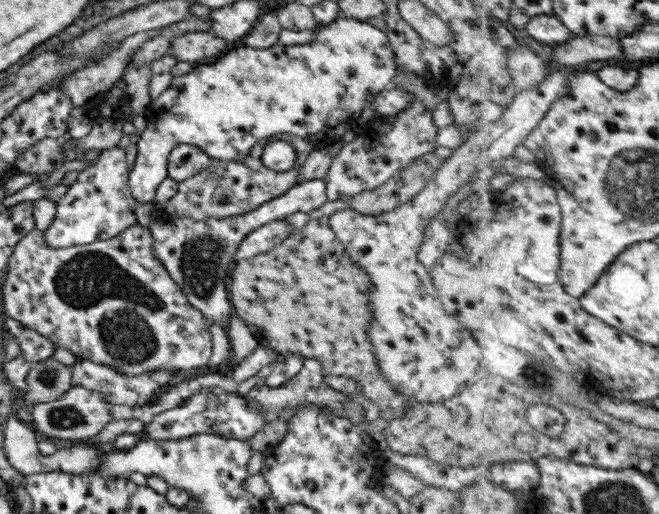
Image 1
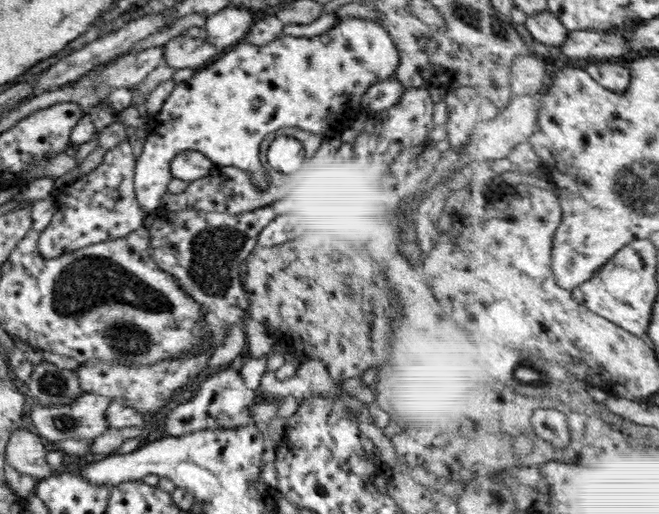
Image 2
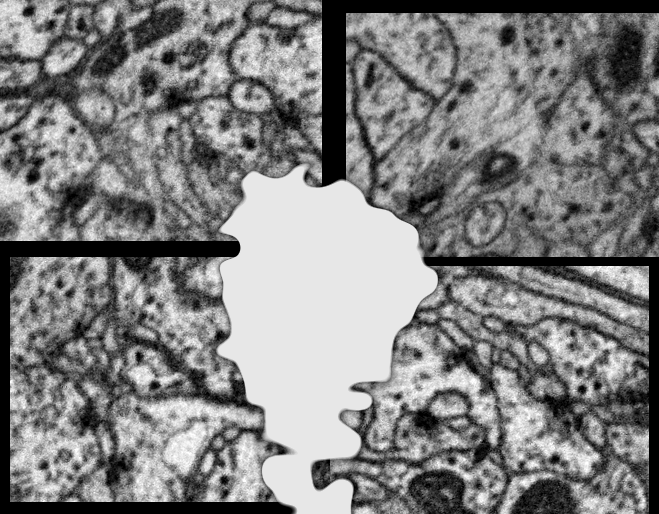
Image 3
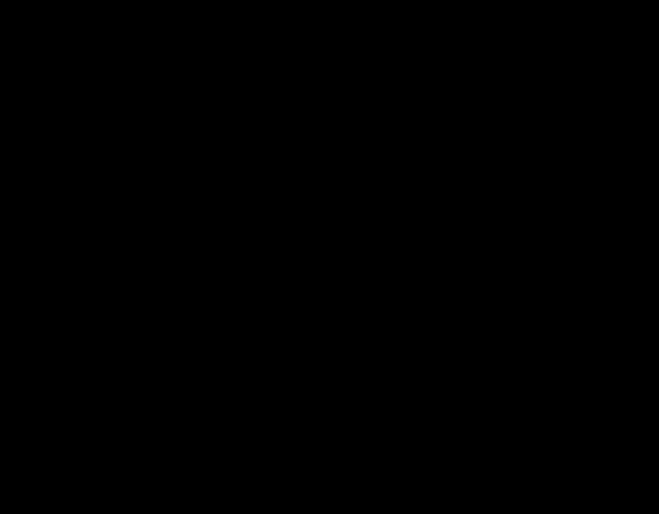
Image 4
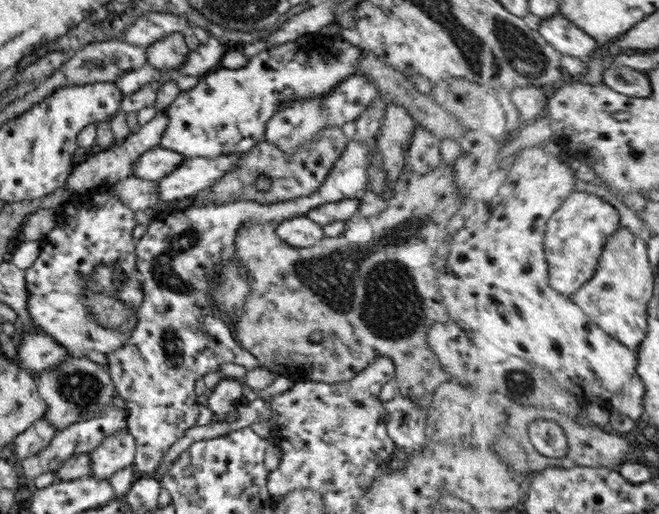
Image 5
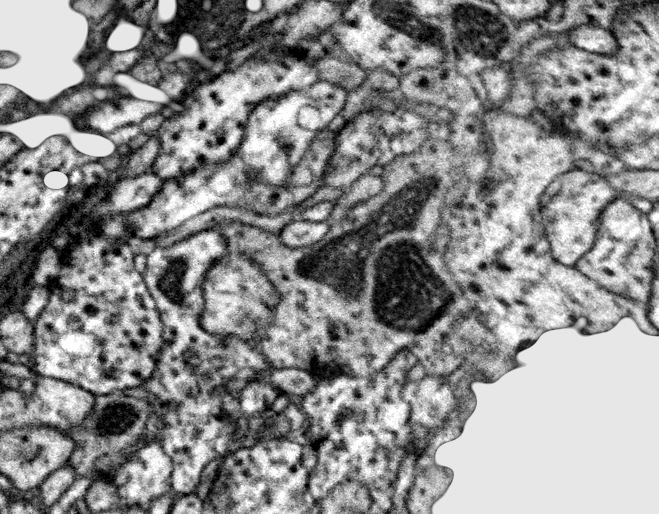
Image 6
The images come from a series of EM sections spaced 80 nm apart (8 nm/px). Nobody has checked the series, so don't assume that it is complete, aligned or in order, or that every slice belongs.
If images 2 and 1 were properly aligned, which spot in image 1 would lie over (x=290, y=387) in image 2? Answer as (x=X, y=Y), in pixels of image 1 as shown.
(x=281, y=394)

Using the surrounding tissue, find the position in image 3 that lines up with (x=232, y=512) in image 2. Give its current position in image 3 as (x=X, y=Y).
(x=158, y=483)

